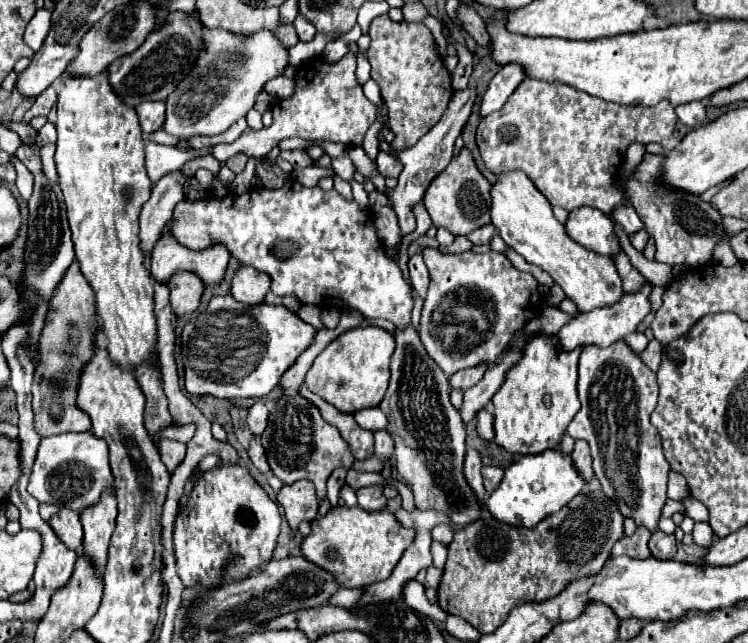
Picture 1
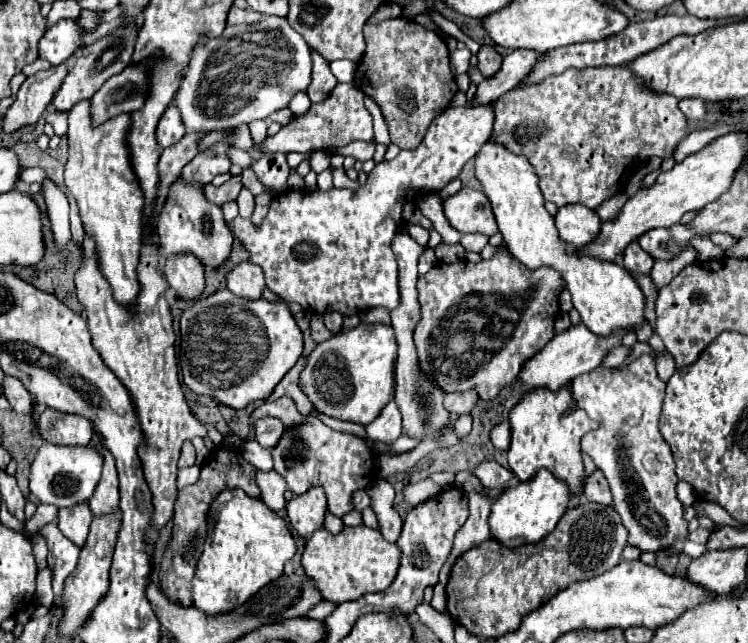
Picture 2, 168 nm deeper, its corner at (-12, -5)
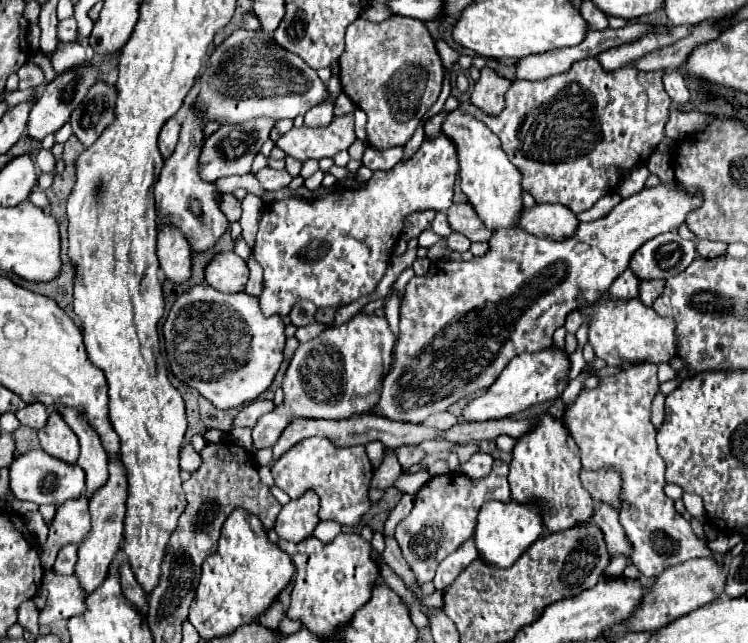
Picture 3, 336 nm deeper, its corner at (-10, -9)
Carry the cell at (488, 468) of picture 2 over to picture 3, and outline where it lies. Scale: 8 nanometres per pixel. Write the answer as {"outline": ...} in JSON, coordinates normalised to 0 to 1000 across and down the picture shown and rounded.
{"outline":[[[636,703],[620,725],[618,725],[618,734],[628,743],[650,743],[655,734],[658,734],[658,722],[660,722],[660,712],[655,706],[644,706],[644,703]]]}

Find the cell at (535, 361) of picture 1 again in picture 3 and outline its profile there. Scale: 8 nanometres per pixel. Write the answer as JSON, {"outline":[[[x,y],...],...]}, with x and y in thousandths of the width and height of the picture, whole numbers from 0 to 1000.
{"outline":[[[725,641],[714,663],[690,684],[682,719],[682,762],[690,781],[722,781],[727,818],[735,827],[757,824],[773,812],[783,812],[791,802],[794,778],[775,750],[775,697],[751,653],[733,641]]]}

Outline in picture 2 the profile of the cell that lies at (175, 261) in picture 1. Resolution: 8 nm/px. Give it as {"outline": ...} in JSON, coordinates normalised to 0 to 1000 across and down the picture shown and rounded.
{"outline":[[[235,277],[222,302],[222,314],[211,333],[209,361],[214,395],[219,401],[241,392],[257,392],[275,417],[294,414],[305,401],[313,373],[307,355],[302,351],[297,323],[273,308],[273,289],[246,283],[243,277]]]}

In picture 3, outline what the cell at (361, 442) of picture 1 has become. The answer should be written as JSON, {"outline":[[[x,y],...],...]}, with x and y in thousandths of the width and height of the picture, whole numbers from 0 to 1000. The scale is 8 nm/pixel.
{"outline":[[[340,622],[340,625],[334,625],[332,631],[326,631],[321,641],[318,641],[318,647],[316,647],[316,653],[313,653],[313,663],[340,663],[340,656],[350,647],[350,644],[356,644],[356,641],[364,641],[366,638],[366,622]]]}

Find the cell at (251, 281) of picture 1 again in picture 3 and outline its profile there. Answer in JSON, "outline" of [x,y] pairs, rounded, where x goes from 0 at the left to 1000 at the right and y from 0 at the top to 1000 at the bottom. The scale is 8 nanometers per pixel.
{"outline":[[[297,392],[275,414],[275,439],[291,454],[326,454],[334,420],[316,392]]]}

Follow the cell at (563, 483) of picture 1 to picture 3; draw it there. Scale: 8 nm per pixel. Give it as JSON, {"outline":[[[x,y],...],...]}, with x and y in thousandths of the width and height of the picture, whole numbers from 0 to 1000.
{"outline":[[[650,781],[639,799],[639,815],[634,824],[636,852],[642,868],[652,877],[666,883],[682,883],[695,862],[703,858],[709,846],[714,846],[727,830],[727,809],[725,809],[725,787],[717,781]]]}

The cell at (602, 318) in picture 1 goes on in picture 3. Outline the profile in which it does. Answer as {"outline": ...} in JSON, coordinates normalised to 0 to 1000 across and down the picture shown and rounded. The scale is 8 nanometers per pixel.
{"outline":[[[735,538],[735,541],[714,547],[714,551],[695,551],[693,557],[682,560],[682,566],[671,575],[666,591],[660,594],[660,600],[655,600],[655,607],[650,613],[639,613],[628,622],[628,628],[620,635],[618,650],[623,656],[676,650],[711,628],[749,619],[749,613],[757,607],[757,600],[762,594],[759,591],[762,572],[765,572],[765,563],[762,563],[762,551],[757,547],[757,541]]]}

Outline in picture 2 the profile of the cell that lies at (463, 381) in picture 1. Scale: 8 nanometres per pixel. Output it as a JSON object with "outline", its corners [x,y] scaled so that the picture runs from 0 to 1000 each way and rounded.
{"outline":[[[626,607],[626,610],[620,610],[620,613],[596,613],[596,619],[594,619],[594,635],[596,635],[602,644],[618,647],[618,644],[626,644],[636,625],[639,625],[639,616],[636,616],[631,607]]]}

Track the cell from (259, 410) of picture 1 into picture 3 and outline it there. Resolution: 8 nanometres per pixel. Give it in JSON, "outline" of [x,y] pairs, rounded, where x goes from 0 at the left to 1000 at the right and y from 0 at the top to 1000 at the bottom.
{"outline":[[[476,488],[457,507],[436,510],[425,526],[406,532],[390,554],[380,585],[380,631],[345,650],[337,666],[340,694],[364,697],[382,659],[396,647],[460,653],[468,647],[492,644],[508,622],[511,591],[519,579],[519,551],[527,541],[527,519],[516,495],[503,488]]]}

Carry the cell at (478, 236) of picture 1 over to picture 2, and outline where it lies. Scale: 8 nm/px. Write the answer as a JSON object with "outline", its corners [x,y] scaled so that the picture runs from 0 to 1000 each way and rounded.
{"outline":[[[618,364],[615,379],[628,392],[642,392],[652,379],[652,367],[647,367],[647,364]]]}

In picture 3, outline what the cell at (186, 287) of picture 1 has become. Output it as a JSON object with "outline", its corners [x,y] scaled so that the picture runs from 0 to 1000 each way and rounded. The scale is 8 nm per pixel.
{"outline":[[[214,351],[211,358],[211,404],[214,420],[233,442],[246,442],[257,429],[257,389],[243,361],[233,351]]]}

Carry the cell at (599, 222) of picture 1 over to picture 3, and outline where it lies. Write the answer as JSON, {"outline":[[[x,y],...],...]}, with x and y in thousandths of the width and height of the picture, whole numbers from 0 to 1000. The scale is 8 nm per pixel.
{"outline":[[[717,317],[714,323],[701,323],[695,355],[706,364],[730,373],[757,373],[767,367],[775,342],[765,327],[746,317]]]}

